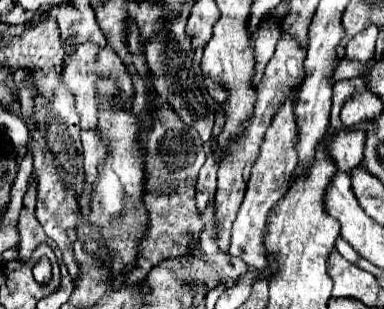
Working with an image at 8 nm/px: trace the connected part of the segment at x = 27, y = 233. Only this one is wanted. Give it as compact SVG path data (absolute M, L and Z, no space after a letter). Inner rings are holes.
M31 185L25 193L25 201L23 201L23 209L21 209L19 225L17 225L19 235L21 235L21 243L19 243L19 259L21 261L29 261L31 253L35 251L35 245L51 243L35 219L35 195L37 195L37 189L35 189L35 185Z

